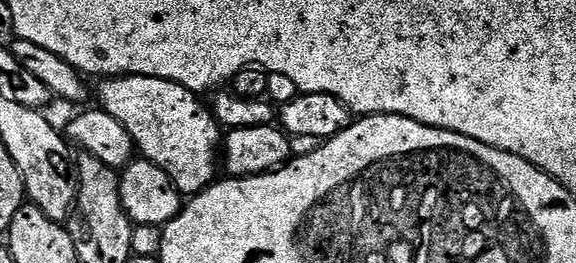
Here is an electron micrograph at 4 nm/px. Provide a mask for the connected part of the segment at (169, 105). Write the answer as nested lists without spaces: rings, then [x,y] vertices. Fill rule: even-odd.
[[[132,74],[98,84],[98,105],[113,120],[125,124],[129,136],[133,136],[136,151],[161,168],[180,195],[197,195],[216,181],[215,165],[221,162],[221,127],[214,113],[203,107],[199,99],[202,97],[196,91],[169,80]]]

